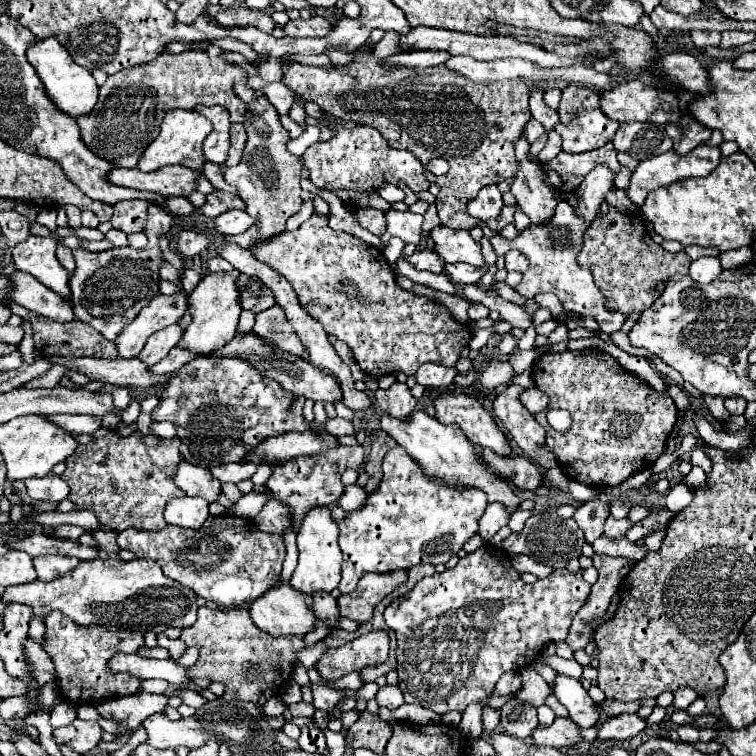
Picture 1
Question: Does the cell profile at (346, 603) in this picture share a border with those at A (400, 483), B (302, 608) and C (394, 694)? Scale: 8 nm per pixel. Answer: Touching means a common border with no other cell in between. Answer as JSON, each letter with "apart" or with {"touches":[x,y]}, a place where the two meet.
{"A":{"touches":[373,572]},"B":"apart","C":"apart"}

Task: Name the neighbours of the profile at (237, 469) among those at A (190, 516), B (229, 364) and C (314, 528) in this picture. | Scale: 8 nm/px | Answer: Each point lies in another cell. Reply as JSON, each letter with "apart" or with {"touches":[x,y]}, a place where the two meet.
{"A":"apart","B":{"touches":[226,463]},"C":"apart"}

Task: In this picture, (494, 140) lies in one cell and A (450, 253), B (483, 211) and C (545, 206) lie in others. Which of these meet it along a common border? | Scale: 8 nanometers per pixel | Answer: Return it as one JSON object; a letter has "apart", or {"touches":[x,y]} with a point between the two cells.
{"A":{"touches":[455,228]},"B":{"touches":[473,198]},"C":{"touches":[515,156]}}

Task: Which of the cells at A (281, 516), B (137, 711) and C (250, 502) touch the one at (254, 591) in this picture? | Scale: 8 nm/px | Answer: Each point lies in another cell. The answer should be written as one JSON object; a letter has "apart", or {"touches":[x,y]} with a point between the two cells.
{"A":{"touches":[264,531]},"B":"apart","C":{"touches":[240,516]}}

